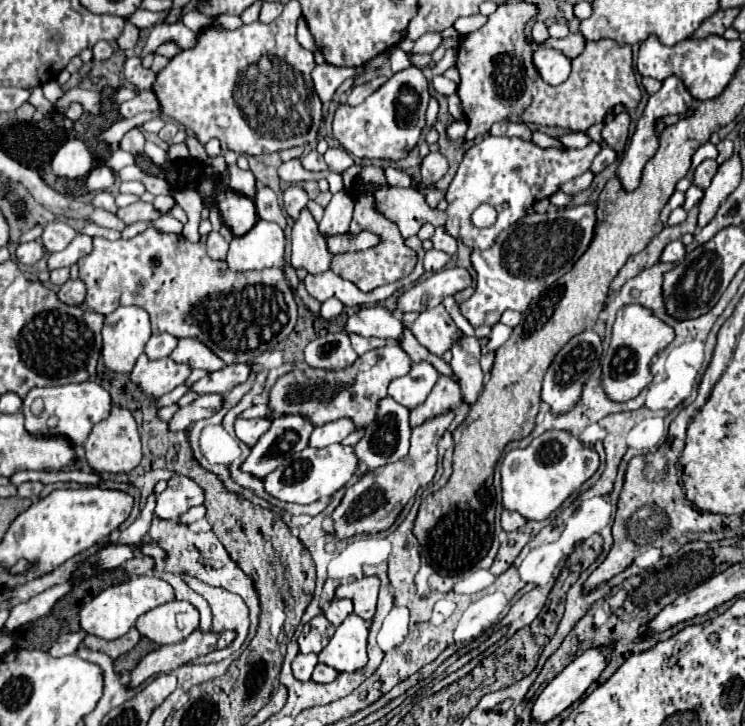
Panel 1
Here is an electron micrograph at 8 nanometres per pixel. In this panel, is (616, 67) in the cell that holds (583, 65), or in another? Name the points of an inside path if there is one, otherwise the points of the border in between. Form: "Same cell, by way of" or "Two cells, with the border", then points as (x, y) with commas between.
Same cell, by way of (600, 67)

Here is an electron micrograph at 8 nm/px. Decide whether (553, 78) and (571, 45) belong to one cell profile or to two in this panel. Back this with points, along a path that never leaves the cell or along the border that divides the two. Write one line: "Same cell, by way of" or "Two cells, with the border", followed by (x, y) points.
Two cells, with the border (539, 47), (553, 48), (559, 50), (560, 52), (562, 52), (562, 54), (564, 54), (564, 56), (566, 56), (566, 58), (569, 58), (571, 61)

